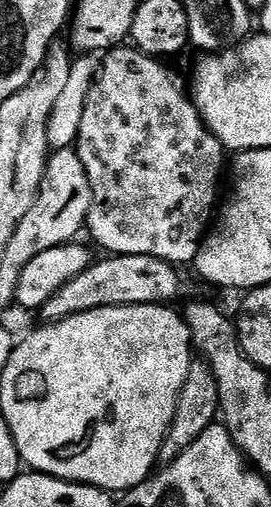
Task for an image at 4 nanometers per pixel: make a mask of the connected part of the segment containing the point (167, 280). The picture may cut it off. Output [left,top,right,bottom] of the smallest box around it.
[39,255,182,323]

